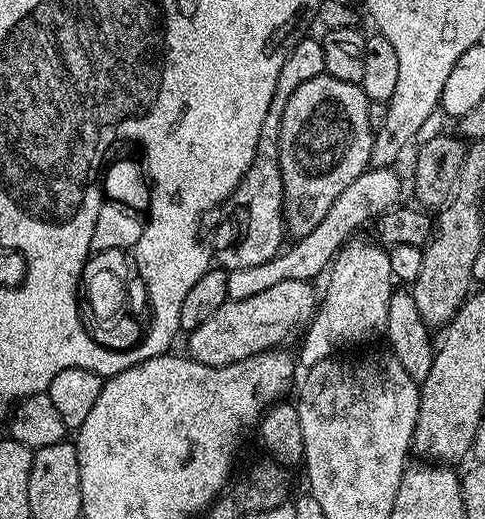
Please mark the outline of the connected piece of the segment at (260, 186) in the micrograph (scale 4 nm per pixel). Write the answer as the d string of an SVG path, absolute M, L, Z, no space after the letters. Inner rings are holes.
M320 38L301 39L294 45L293 52L285 55L279 81L275 85L275 97L271 97L271 109L267 109L263 129L259 129L259 145L255 149L253 163L233 190L231 202L228 204L229 216L225 219L226 231L217 243L216 262L228 272L263 265L282 250L281 242L287 239L285 194L283 177L279 169L279 129L283 125L283 109L287 109L291 93L295 93L295 89L299 89L303 81L311 81L311 77L324 74L323 45Z

